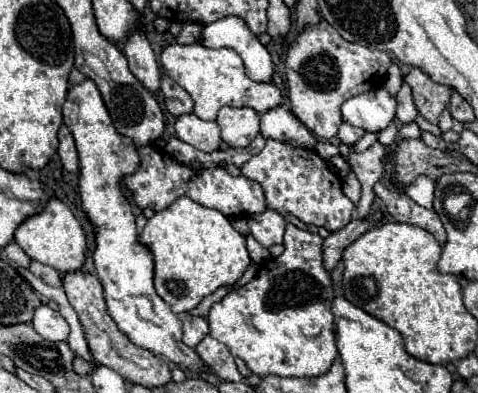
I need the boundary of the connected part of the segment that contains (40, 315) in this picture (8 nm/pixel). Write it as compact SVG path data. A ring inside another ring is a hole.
M47 304L35 310L33 328L37 330L37 334L41 334L45 340L51 342L67 342L69 338L69 324L59 312L51 310Z

